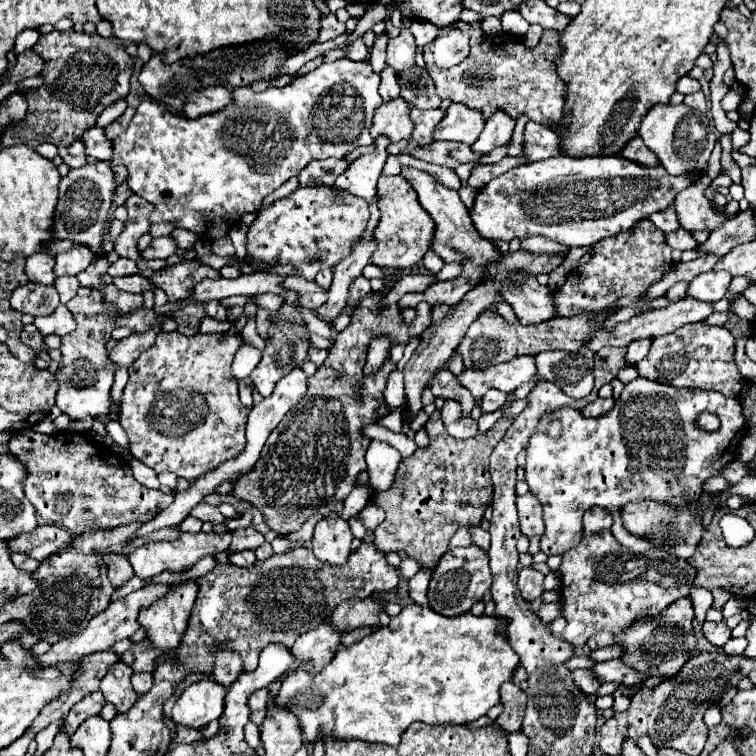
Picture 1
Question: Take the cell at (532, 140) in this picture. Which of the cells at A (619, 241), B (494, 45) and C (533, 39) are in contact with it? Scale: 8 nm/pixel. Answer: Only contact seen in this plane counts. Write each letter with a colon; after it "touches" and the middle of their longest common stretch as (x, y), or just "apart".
A: apart
B: touches (543, 125)
C: apart

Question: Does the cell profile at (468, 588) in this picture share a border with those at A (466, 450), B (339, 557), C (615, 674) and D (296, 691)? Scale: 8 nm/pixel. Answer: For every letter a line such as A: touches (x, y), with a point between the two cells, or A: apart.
A: touches (439, 559)
B: apart
C: apart
D: touches (443, 614)

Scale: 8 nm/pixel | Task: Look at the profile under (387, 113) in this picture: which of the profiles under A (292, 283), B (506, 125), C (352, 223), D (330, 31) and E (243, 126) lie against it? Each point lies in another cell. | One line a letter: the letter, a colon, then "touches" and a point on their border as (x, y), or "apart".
A: apart
B: apart
C: apart
D: apart
E: touches (371, 120)

